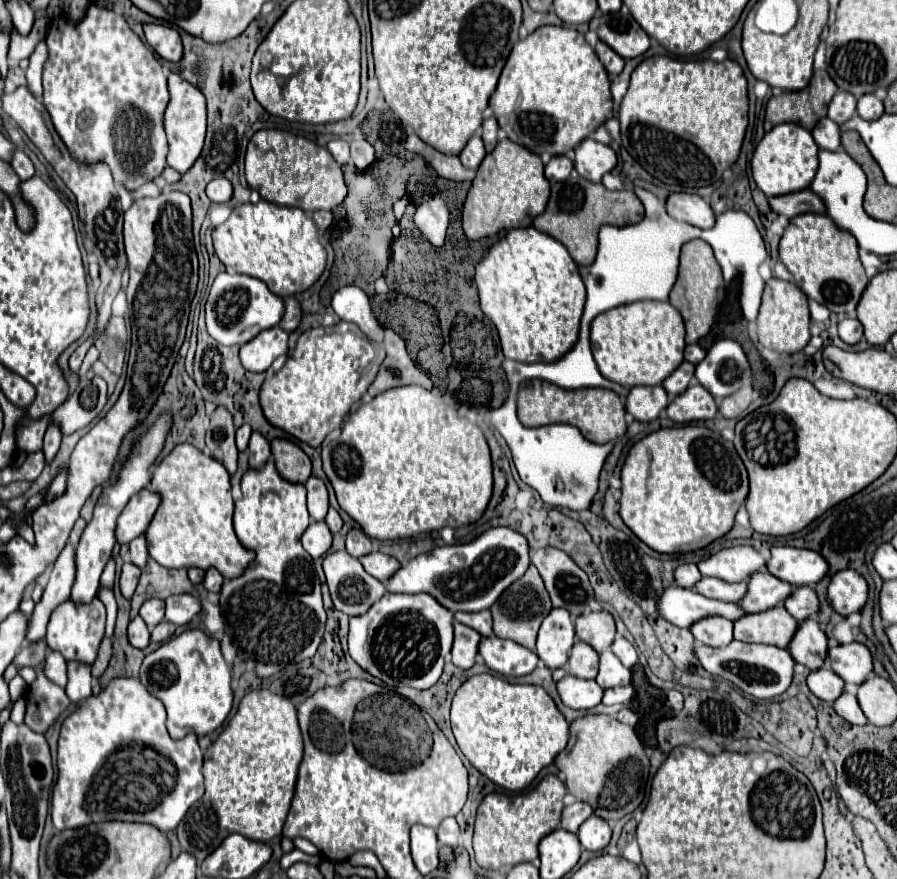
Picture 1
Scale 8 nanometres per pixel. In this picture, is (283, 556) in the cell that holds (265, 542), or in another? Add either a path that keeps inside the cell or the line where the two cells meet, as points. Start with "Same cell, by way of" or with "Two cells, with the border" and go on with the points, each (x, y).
Same cell, by way of (273, 539), (275, 553)

